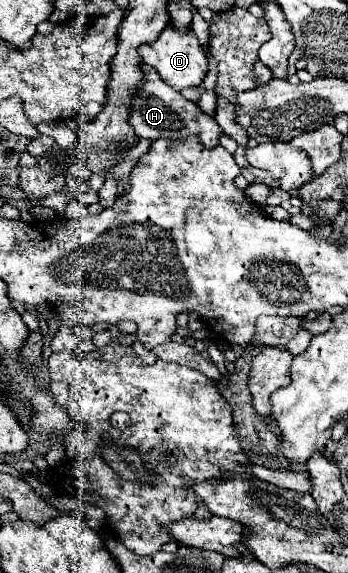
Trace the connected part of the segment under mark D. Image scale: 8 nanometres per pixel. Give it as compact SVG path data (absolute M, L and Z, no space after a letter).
M166 26L166 28L162 30L162 34L158 36L156 42L152 42L152 44L148 44L148 46L140 46L138 52L140 52L140 56L142 56L142 62L148 64L150 68L154 68L154 70L160 74L160 78L162 78L168 86L172 86L172 88L176 88L176 90L200 86L200 84L204 82L204 78L206 78L208 60L206 60L204 52L202 52L202 48L200 48L200 44L198 44L198 38L196 38L196 34L194 34L192 30L182 34L182 32L176 32L174 28Z

